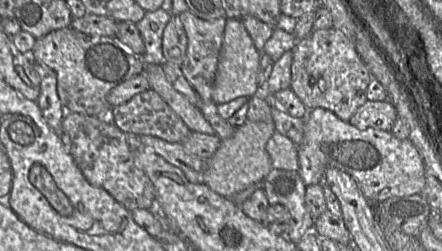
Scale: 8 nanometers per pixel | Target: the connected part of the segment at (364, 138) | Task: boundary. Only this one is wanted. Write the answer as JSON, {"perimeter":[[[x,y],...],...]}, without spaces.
{"perimeter":[[[324,108],[308,110],[304,119],[303,141],[296,146],[298,173],[306,186],[323,184],[328,167],[338,168],[351,175],[371,203],[420,194],[425,186],[422,158],[409,139],[399,140],[391,132],[374,128],[359,130]]]}

